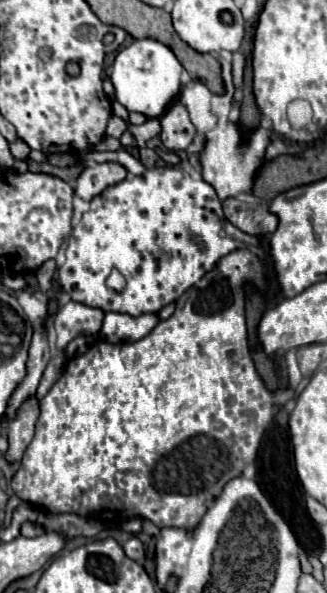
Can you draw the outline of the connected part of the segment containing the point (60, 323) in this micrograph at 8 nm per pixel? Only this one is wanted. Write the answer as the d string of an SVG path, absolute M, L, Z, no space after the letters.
M67 301L65 305L61 305L53 315L57 349L63 351L65 345L81 333L87 333L87 335L99 333L103 315L105 315L103 311L95 307L87 307L83 303L75 303L75 301Z

